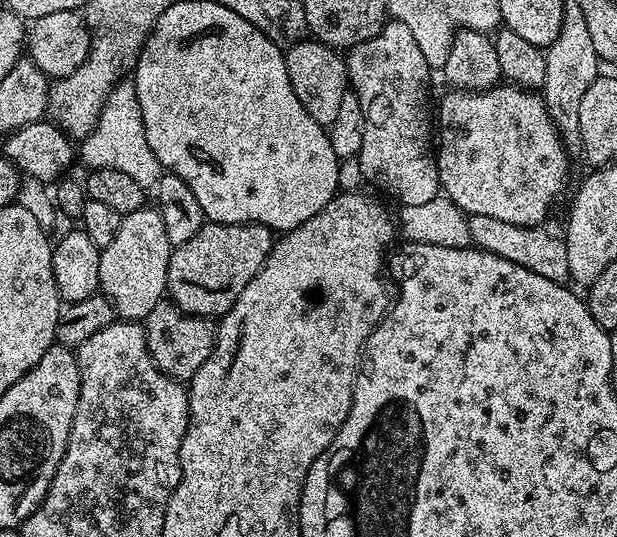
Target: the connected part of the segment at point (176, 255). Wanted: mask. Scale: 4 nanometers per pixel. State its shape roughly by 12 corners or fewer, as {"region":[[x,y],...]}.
{"region":[[207,222],[174,247],[168,299],[220,318],[273,252],[261,224]]}

